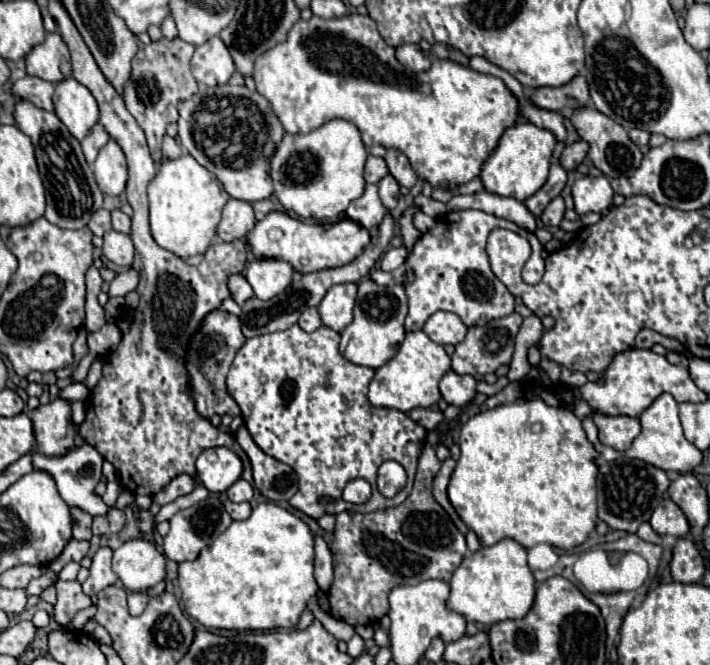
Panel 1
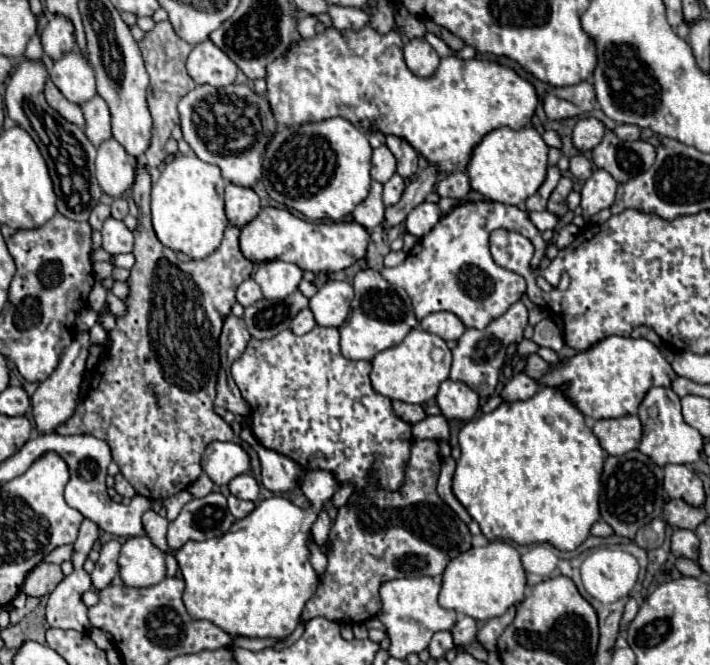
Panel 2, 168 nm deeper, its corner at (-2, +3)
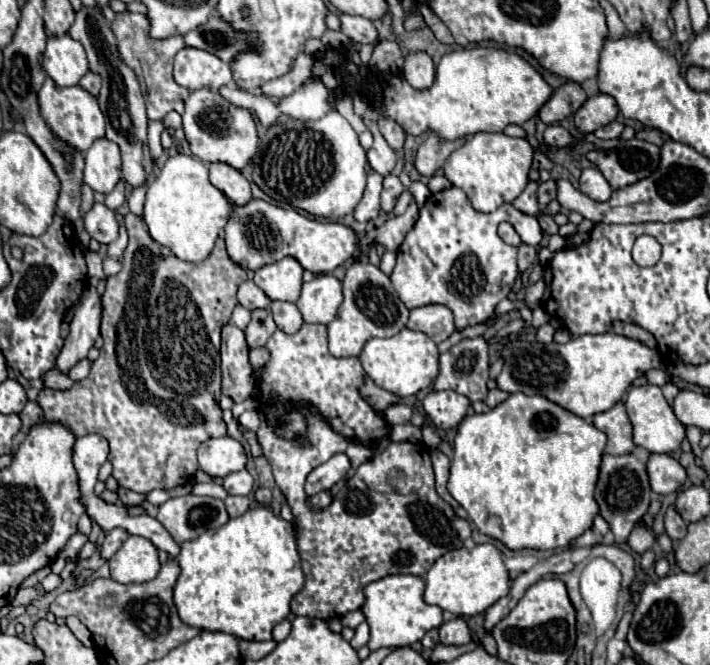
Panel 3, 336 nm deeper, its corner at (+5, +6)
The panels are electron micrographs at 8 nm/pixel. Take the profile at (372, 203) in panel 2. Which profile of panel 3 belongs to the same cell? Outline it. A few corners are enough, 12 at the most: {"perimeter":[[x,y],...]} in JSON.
{"perimeter":[[367,176],[367,188],[355,208],[357,222],[379,216],[379,194],[383,176]]}

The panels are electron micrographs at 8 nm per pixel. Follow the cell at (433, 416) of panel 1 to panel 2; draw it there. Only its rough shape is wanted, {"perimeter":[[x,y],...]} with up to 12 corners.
{"perimeter":[[392,401],[394,413],[412,425],[426,419],[422,405]]}

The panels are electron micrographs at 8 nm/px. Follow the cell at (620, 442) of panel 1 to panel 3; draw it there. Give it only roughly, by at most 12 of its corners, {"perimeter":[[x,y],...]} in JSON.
{"perimeter":[[617,402],[595,414],[593,426],[607,434],[605,454],[631,454],[631,426]]}

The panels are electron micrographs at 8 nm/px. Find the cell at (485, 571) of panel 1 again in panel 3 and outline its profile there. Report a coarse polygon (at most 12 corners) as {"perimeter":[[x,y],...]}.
{"perimeter":[[493,544],[464,545],[435,560],[423,598],[477,616],[511,580]]}

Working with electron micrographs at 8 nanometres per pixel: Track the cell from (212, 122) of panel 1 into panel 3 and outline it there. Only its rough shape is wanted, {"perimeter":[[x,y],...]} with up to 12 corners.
{"perimeter":[[191,92],[183,130],[203,162],[243,170],[257,150],[249,110]]}

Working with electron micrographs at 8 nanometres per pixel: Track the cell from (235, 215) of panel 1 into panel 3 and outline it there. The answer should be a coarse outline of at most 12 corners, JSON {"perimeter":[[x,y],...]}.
{"perimeter":[[211,162],[209,180],[233,204],[247,204],[247,178],[225,162]]}

